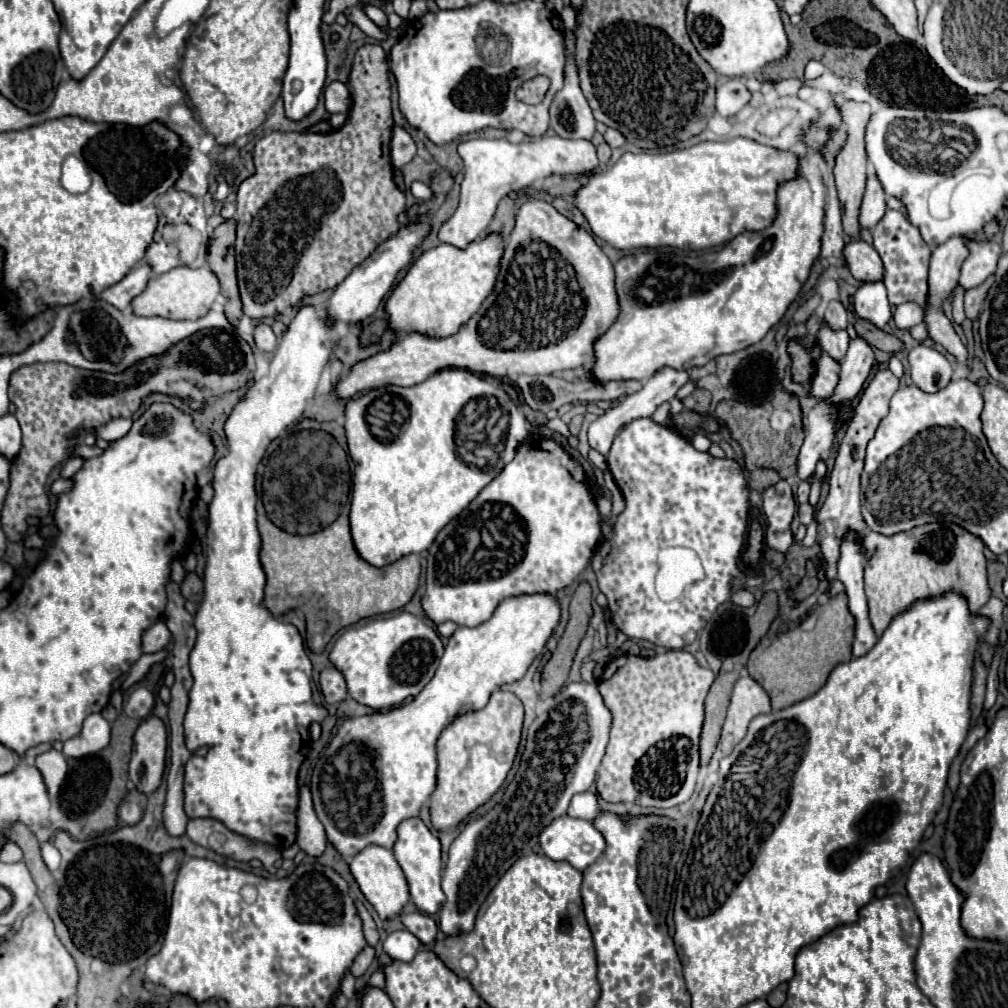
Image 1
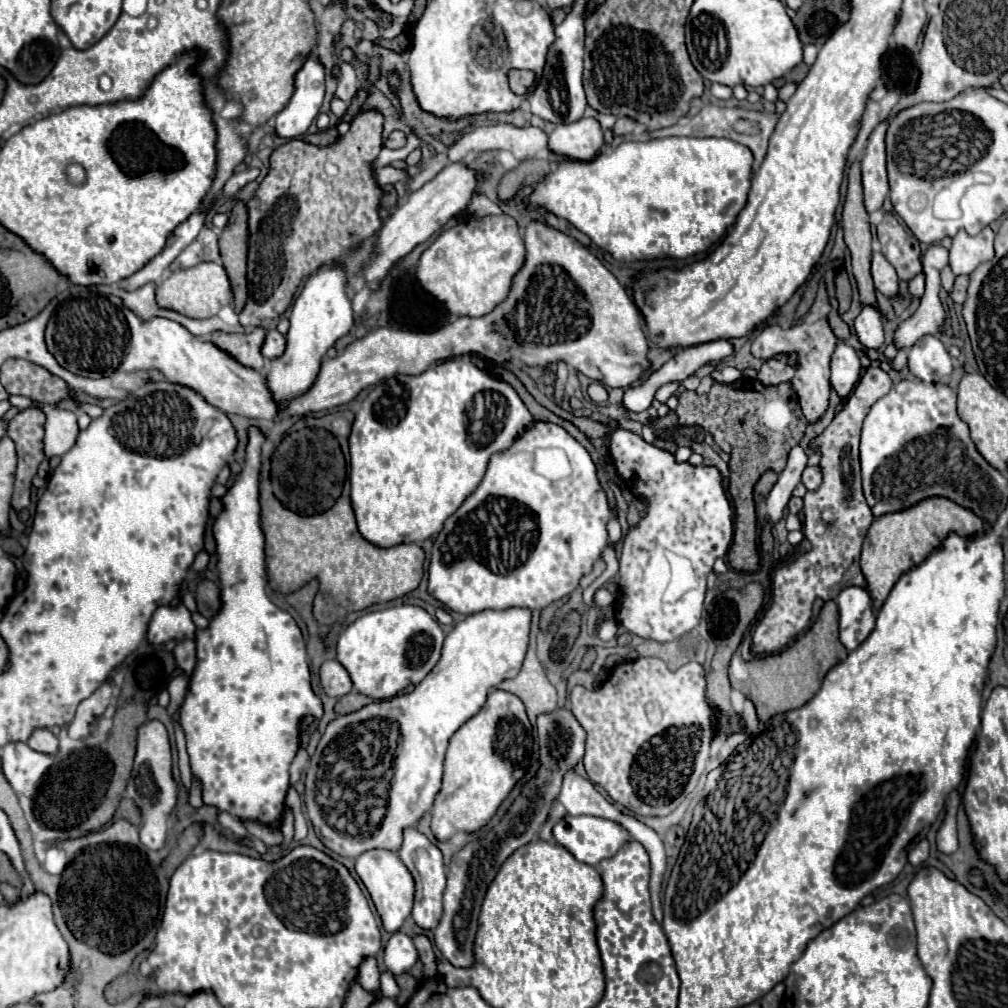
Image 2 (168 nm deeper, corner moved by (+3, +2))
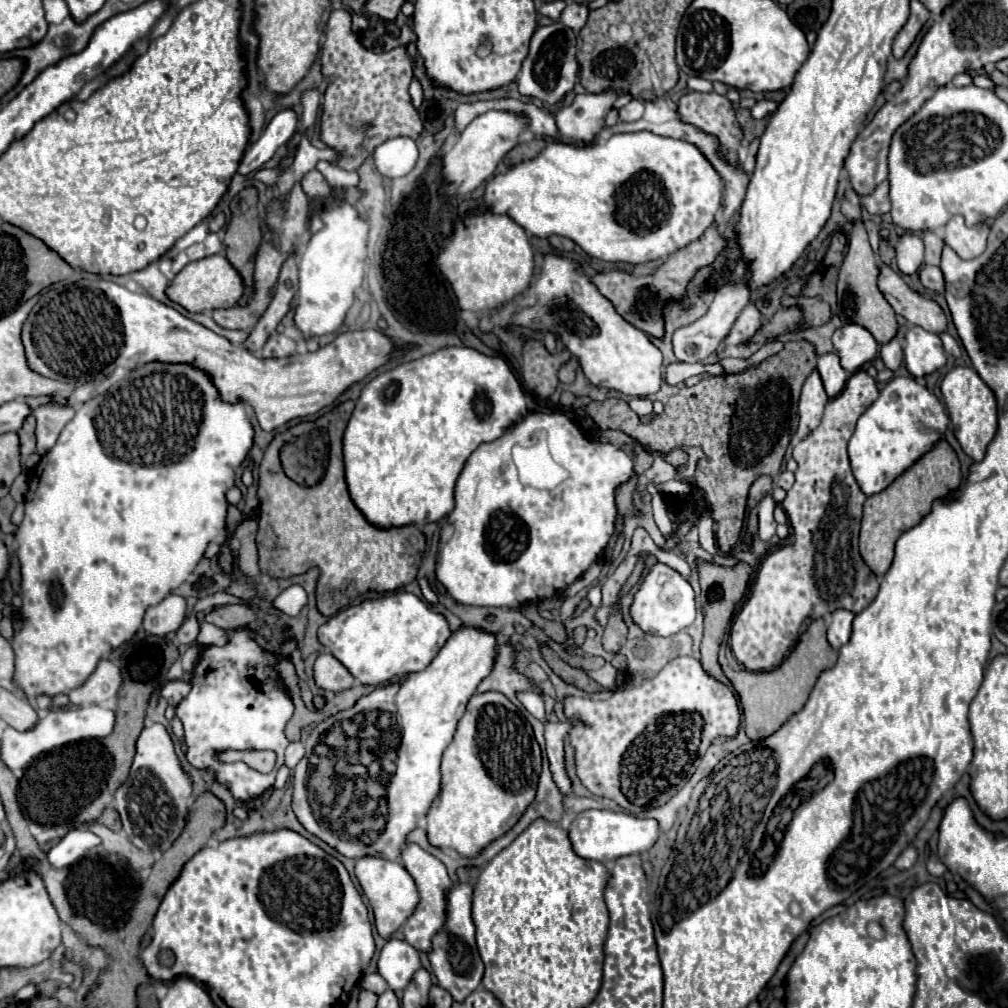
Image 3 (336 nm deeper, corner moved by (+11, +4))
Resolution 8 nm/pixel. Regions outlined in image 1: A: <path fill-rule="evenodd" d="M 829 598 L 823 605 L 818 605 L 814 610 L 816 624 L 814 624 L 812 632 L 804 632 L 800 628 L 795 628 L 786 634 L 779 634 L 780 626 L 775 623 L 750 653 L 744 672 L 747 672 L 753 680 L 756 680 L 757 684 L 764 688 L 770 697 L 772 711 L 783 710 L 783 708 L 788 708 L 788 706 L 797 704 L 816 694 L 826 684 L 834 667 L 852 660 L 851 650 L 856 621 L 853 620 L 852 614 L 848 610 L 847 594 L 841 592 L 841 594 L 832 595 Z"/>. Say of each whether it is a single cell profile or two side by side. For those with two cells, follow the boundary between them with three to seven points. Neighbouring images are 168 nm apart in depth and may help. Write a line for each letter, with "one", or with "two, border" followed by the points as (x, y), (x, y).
A: one

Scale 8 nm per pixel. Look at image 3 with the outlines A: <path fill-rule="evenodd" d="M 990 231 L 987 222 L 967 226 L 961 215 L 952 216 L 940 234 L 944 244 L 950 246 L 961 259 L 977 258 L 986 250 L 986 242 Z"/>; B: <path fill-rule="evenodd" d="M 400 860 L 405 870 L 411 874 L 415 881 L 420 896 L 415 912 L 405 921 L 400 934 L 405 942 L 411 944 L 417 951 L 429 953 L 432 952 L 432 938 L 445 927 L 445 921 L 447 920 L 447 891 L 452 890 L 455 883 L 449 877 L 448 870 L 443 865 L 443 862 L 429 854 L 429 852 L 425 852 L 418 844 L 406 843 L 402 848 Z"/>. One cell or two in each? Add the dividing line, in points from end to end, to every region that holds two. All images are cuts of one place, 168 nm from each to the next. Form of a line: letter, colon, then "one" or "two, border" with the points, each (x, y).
A: one
B: one

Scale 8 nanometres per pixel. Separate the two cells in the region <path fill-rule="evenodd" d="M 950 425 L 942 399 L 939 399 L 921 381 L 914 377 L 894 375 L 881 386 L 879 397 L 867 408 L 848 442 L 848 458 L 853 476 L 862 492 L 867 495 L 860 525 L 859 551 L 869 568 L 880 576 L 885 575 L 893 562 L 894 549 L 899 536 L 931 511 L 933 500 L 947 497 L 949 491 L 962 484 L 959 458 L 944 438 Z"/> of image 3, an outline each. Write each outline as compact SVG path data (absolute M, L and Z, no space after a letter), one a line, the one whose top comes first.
M894 375L881 386L874 404L860 416L848 442L850 466L862 492L872 496L885 491L904 470L912 467L940 438L944 438L949 425L942 399L914 377Z
M940 438L933 448L904 470L898 478L876 495L867 496L863 507L860 525L859 551L869 568L880 576L885 575L893 562L894 549L899 536L931 511L933 500L947 497L949 491L962 484L962 472L959 458L951 444Z

